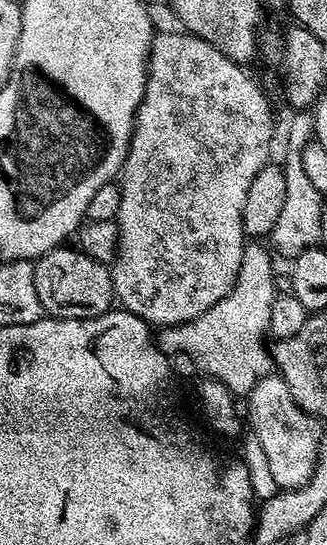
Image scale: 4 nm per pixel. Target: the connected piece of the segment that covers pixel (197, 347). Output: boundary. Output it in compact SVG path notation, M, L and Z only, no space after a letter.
M260 244L247 247L235 288L218 300L214 308L186 324L161 329L158 334L158 345L165 354L185 354L204 376L226 384L237 396L247 396L261 378L269 377L274 366L269 347L264 347L264 338L269 337L270 308L278 297L278 289L272 271L273 255L265 250Z

